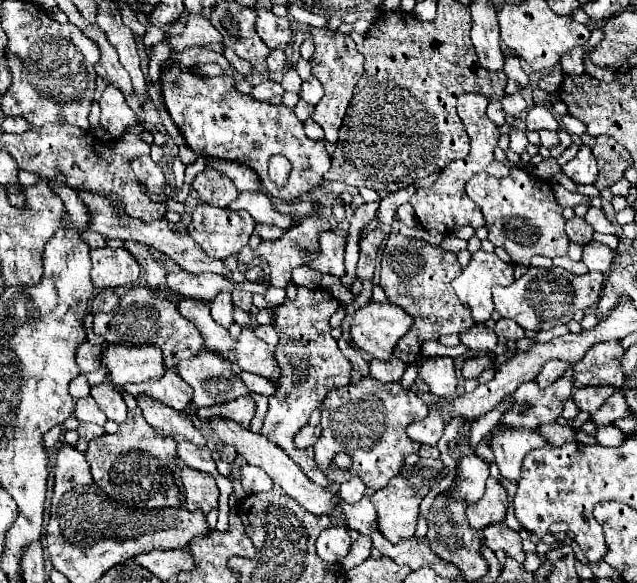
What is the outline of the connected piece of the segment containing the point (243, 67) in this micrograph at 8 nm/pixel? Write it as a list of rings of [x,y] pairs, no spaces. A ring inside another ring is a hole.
[[[224,49],[222,55],[229,61],[235,71],[241,73],[245,77],[248,77],[251,74],[251,64],[248,61],[239,58],[233,49]]]

